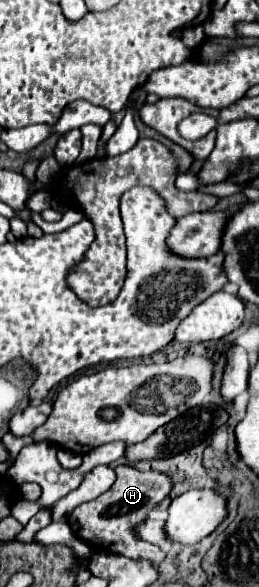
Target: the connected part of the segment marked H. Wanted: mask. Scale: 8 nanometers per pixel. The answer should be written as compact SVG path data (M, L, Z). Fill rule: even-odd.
M127 465L115 467L115 473L117 473L117 479L109 491L105 491L103 495L99 495L97 499L93 499L89 503L81 503L79 507L75 507L69 513L71 531L86 542L103 546L108 542L107 551L111 551L111 553L119 553L119 555L131 557L135 561L151 561L151 565L159 567L165 559L165 553L159 551L157 545L135 539L131 535L131 527L141 523L145 519L145 513L149 509L153 509L171 491L171 481L169 481L169 477L163 477L163 473L137 471ZM105 533L109 533L113 537L105 539Z

